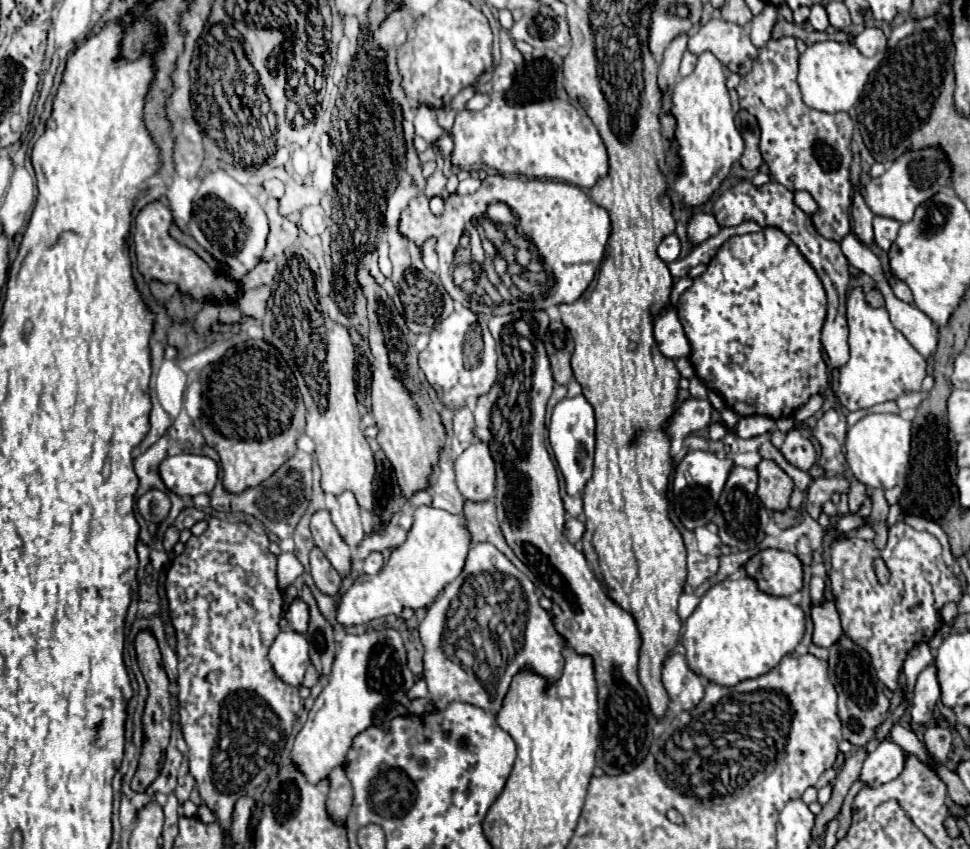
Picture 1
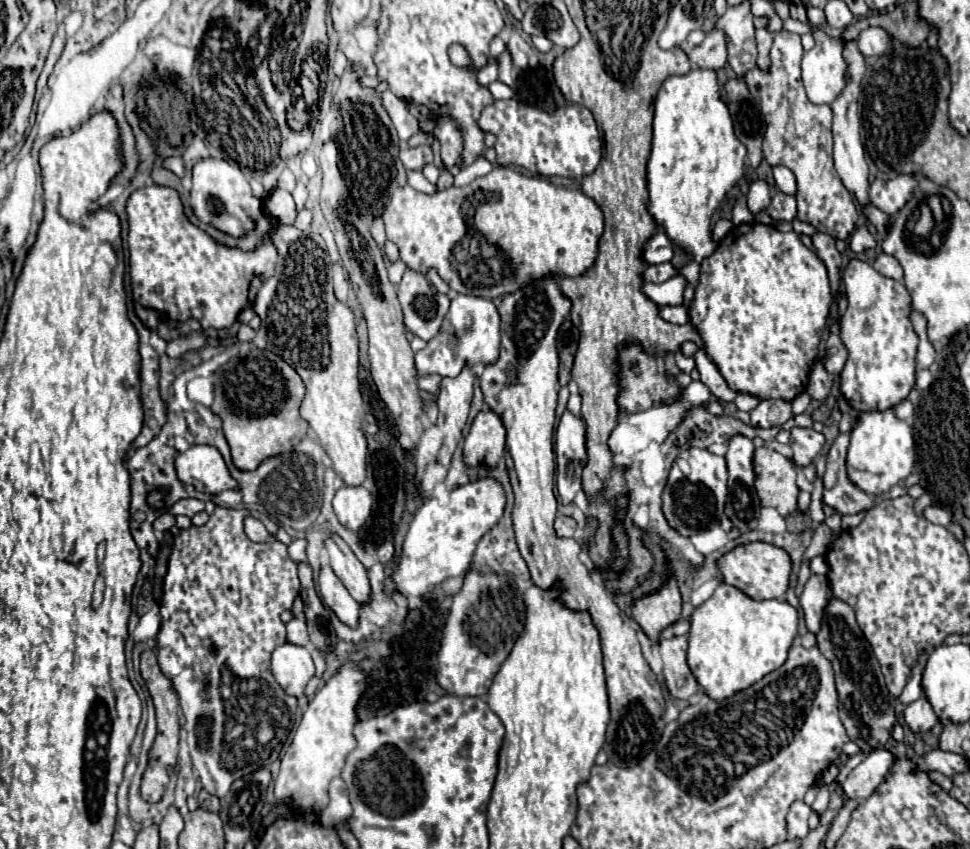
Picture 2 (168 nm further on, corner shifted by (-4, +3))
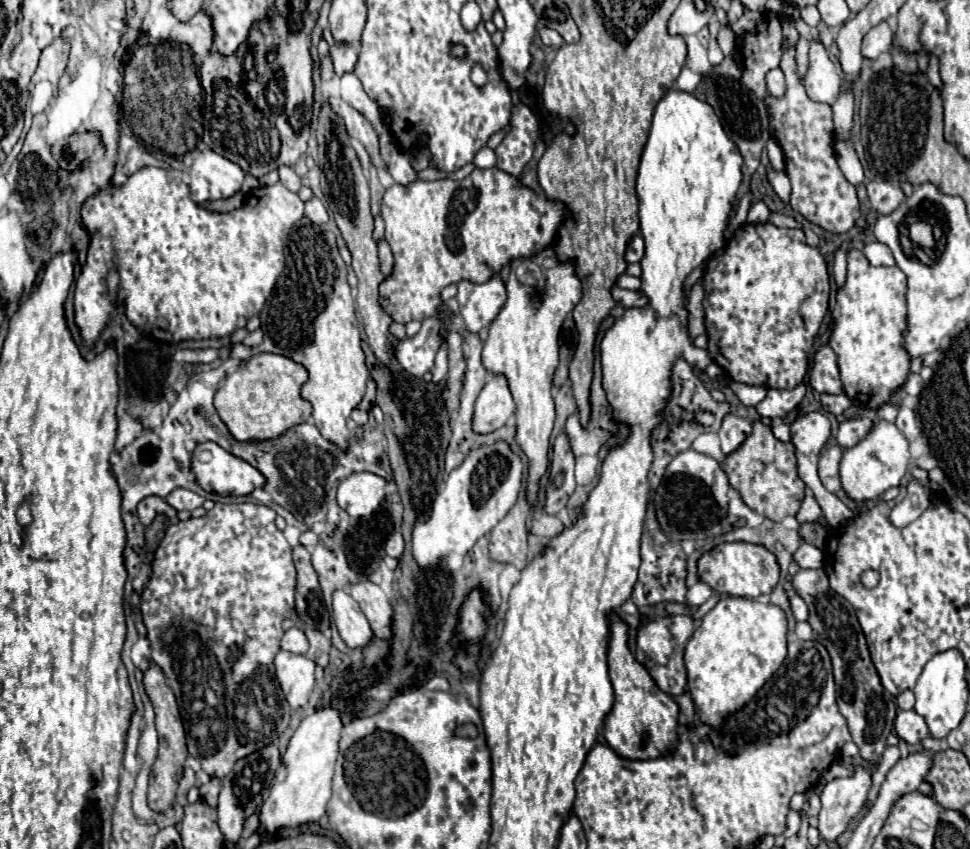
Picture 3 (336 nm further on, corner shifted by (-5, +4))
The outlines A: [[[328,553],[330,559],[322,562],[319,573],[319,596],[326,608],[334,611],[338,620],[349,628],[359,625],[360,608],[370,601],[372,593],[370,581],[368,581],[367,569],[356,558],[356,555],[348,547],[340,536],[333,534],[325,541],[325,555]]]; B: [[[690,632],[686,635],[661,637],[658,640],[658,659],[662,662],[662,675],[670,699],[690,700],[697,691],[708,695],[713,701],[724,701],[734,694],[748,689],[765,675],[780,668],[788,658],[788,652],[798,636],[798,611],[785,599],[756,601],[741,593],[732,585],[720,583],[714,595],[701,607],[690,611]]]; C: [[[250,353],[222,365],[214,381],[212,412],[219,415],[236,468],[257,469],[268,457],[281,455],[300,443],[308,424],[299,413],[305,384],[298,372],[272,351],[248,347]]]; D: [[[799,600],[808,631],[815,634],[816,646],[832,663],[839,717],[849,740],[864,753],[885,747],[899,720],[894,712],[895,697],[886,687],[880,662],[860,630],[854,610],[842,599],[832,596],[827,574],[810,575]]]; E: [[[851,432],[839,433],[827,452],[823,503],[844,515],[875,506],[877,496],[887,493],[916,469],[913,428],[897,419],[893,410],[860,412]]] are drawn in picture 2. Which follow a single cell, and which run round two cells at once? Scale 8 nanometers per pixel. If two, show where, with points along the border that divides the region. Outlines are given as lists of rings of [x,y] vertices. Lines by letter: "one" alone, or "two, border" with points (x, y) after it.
A: two, border (327, 561), (335, 576), (349, 594), (361, 605)
B: two, border (687, 635), (686, 663), (700, 692)
C: one
D: two, border (832, 596), (825, 602), (821, 610), (820, 625), (814, 633)
E: two, border (851, 432), (846, 449), (845, 471), (847, 476), (861, 490), (876, 496)

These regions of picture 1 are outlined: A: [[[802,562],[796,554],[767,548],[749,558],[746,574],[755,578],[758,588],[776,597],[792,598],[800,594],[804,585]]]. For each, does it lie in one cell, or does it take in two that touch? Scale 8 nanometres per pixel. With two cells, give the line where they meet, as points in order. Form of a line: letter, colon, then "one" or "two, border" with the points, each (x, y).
A: one

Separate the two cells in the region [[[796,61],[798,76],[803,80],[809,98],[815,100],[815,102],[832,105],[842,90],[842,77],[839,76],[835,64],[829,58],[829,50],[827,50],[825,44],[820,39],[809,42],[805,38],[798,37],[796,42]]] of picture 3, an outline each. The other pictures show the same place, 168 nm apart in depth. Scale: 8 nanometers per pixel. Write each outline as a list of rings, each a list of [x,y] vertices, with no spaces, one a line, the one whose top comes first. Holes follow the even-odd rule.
[[[798,37],[796,42],[796,61],[798,67],[798,76],[804,79],[804,75],[808,68],[808,50],[810,47],[810,42],[805,38]]]
[[[820,39],[810,42],[808,68],[803,79],[807,95],[815,102],[832,105],[842,90],[842,77]]]

